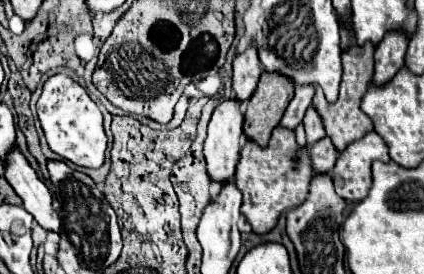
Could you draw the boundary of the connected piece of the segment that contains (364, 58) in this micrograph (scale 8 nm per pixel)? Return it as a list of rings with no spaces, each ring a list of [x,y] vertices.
[[[349,21],[349,35],[351,35],[351,47],[345,49],[345,53],[343,53],[343,81],[341,81],[341,89],[339,89],[339,99],[335,103],[325,101],[321,87],[317,87],[315,97],[313,97],[313,105],[325,123],[325,131],[333,139],[335,147],[339,151],[343,151],[351,141],[357,141],[361,135],[365,135],[371,129],[371,119],[361,111],[359,103],[367,89],[367,83],[373,79],[375,45],[357,45],[357,41],[353,41],[353,23],[351,21]]]

